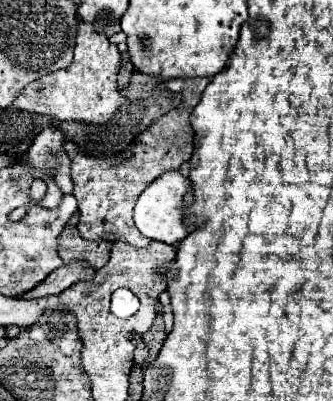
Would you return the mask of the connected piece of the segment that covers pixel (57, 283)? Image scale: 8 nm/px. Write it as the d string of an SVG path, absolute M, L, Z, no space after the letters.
M67 263L55 269L43 283L35 287L35 291L29 291L25 297L27 299L37 299L37 297L49 297L49 295L59 295L61 291L69 289L81 279L93 277L95 269L89 267L87 263Z

